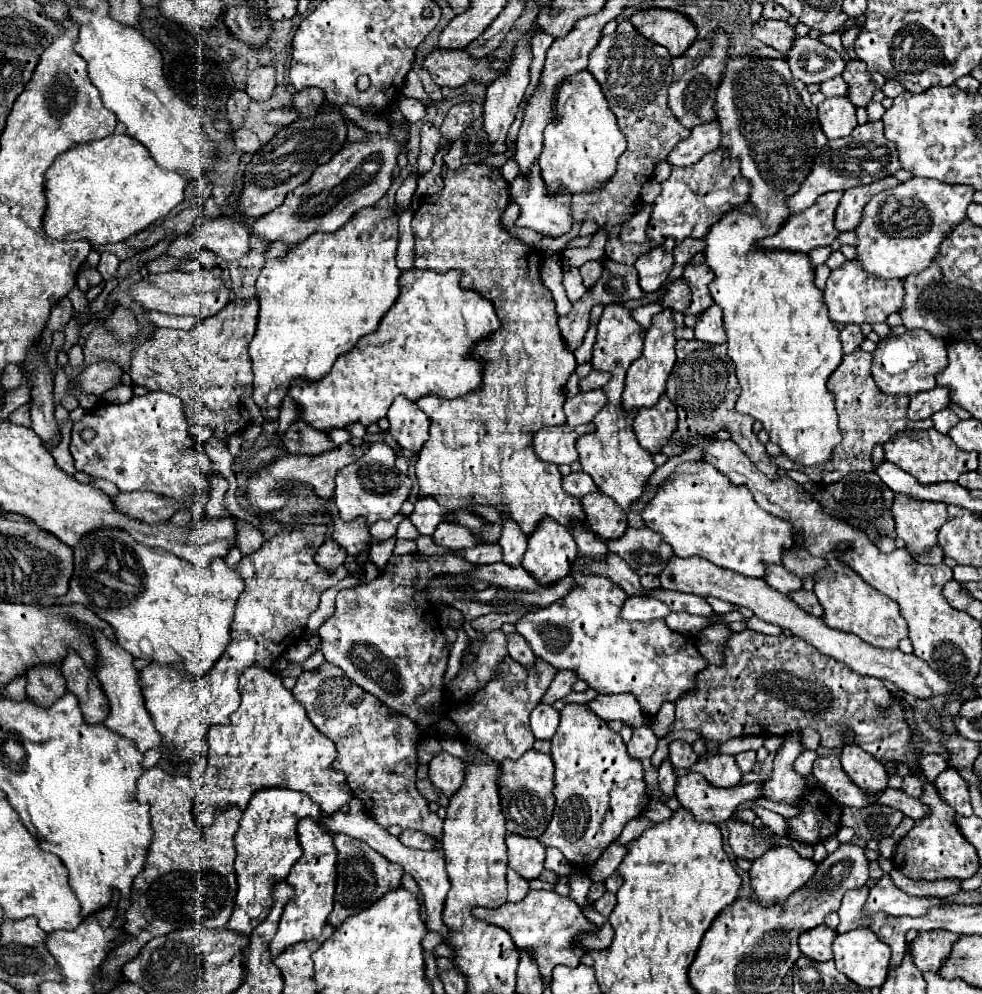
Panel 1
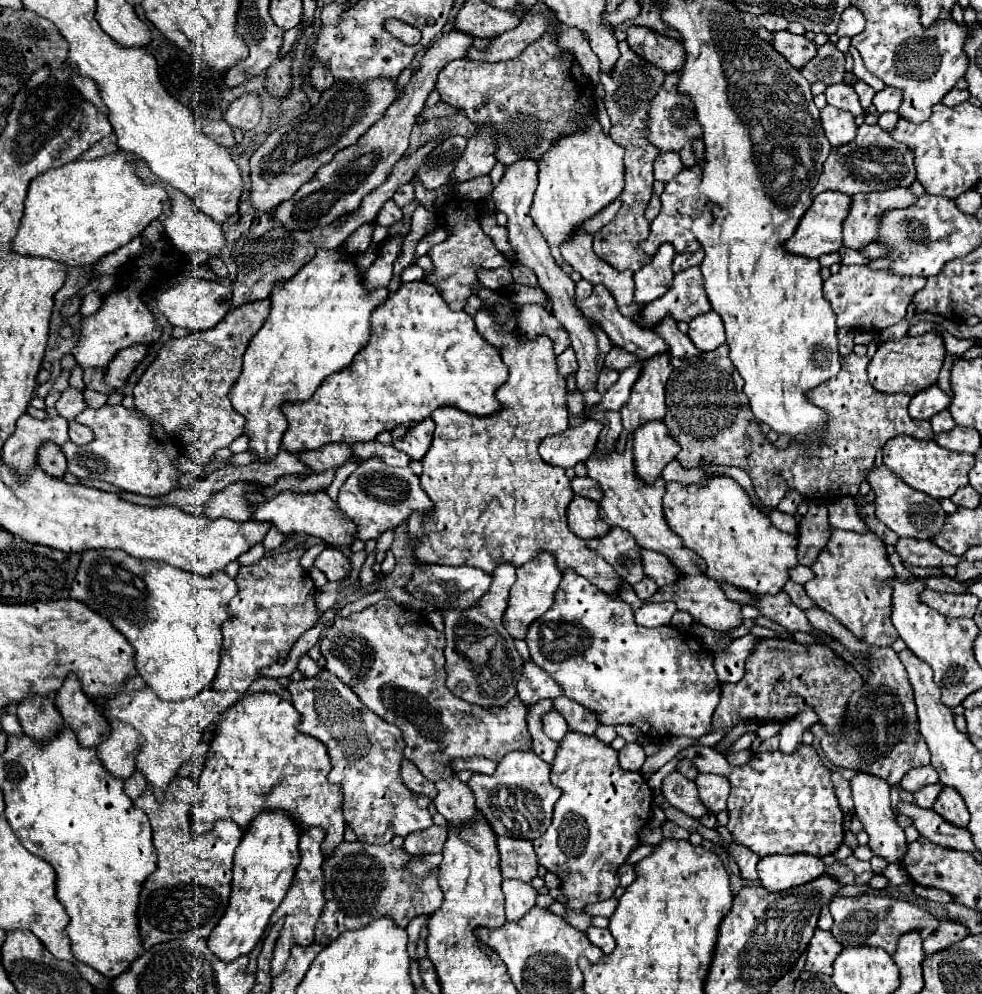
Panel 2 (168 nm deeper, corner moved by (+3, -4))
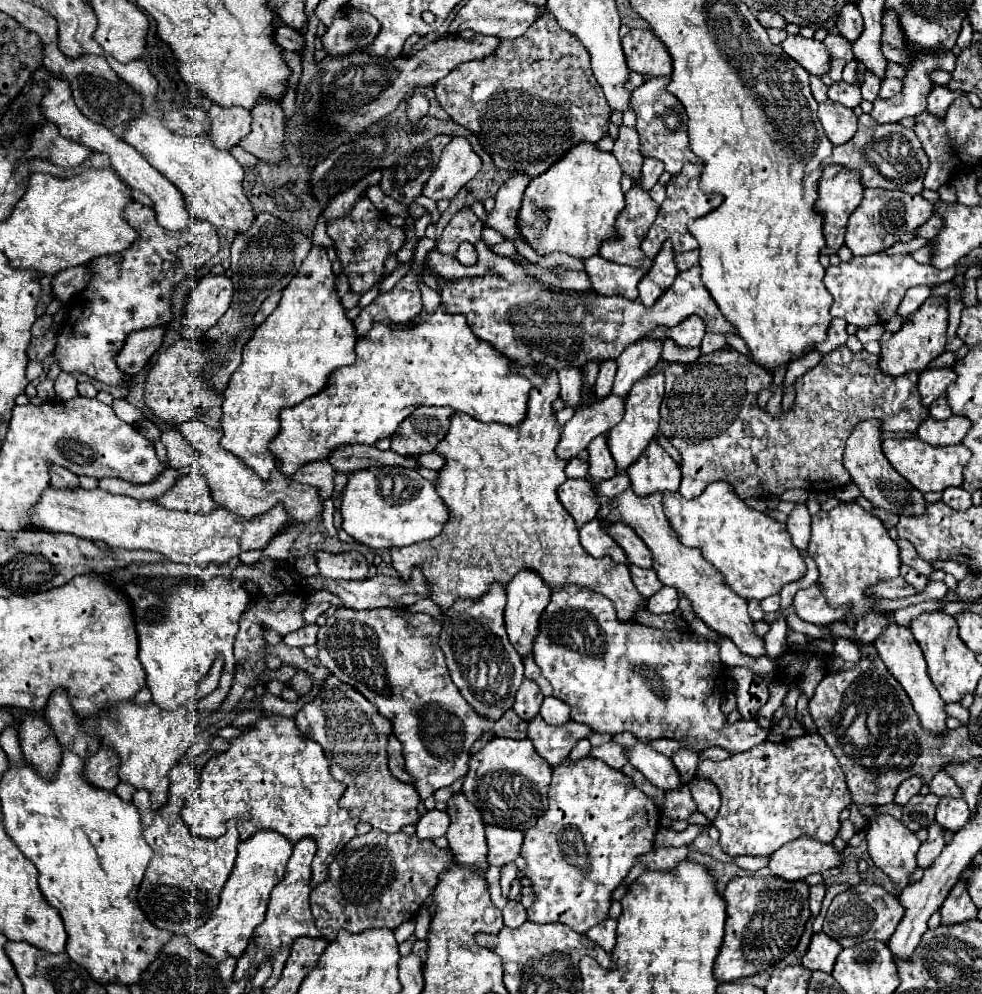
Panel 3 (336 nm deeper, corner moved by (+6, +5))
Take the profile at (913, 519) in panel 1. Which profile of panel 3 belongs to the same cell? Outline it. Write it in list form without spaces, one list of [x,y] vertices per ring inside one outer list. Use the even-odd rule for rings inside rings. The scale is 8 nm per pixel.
[[[876,419],[862,421],[854,427],[852,435],[846,441],[846,451],[844,451],[844,467],[852,475],[852,481],[858,485],[860,493],[878,509],[884,509],[896,515],[910,515],[910,517],[924,515],[928,507],[924,495],[890,465],[890,461],[884,457],[880,449],[880,443],[882,443],[880,423]]]

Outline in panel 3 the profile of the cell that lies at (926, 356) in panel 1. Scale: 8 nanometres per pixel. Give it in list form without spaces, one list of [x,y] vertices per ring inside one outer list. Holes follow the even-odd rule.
[[[928,297],[924,305],[912,315],[910,323],[902,325],[886,343],[882,343],[882,353],[878,367],[886,375],[902,375],[908,371],[924,371],[930,361],[944,353],[946,347],[946,327],[948,327],[948,303],[944,297]]]

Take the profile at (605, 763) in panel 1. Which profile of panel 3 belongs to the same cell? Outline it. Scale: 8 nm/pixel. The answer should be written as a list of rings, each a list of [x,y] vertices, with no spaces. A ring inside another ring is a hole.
[[[584,757],[580,761],[566,759],[552,769],[550,807],[530,831],[526,831],[522,857],[526,859],[526,877],[532,881],[536,901],[528,909],[528,919],[534,923],[566,923],[576,933],[586,933],[590,927],[608,917],[610,893],[622,883],[638,855],[652,851],[654,833],[660,827],[658,807],[634,785],[634,781],[598,759]]]

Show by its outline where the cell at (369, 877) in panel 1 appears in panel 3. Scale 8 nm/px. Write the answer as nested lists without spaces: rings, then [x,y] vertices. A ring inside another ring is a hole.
[[[378,829],[356,835],[330,863],[328,879],[312,889],[310,905],[316,927],[326,941],[334,939],[340,929],[350,933],[376,927],[396,929],[416,917],[414,913],[430,897],[438,875],[450,861],[450,849],[438,849],[430,839],[422,841],[416,835],[388,835]]]

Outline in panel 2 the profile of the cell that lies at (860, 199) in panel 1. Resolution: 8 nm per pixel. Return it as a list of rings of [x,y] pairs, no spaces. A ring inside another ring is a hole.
[[[893,188],[889,192],[867,192],[853,196],[851,212],[843,224],[843,246],[861,250],[877,242],[879,220],[895,208],[909,208],[917,202],[909,188]]]

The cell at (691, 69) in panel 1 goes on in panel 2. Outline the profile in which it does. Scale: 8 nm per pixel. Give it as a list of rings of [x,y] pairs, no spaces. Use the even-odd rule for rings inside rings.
[[[663,88],[657,92],[657,96],[651,102],[649,114],[647,114],[647,140],[659,148],[661,152],[677,152],[683,166],[695,166],[699,164],[699,160],[693,154],[693,140],[701,136],[701,126],[697,124],[695,112],[693,112],[693,102],[689,100],[689,96],[681,96],[675,88],[665,90]]]

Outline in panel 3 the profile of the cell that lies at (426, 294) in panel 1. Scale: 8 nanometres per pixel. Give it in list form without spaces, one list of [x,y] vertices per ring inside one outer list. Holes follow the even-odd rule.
[[[440,303],[434,313],[422,313],[410,325],[374,323],[372,329],[356,343],[356,361],[332,371],[328,385],[306,401],[280,411],[282,429],[270,443],[270,451],[282,459],[282,473],[292,475],[300,465],[324,459],[336,447],[350,443],[374,445],[378,439],[394,435],[398,425],[420,405],[446,405],[478,421],[496,421],[520,425],[526,417],[526,403],[532,383],[522,375],[508,371],[508,359],[490,343],[478,339],[468,327],[464,315],[452,315]]]

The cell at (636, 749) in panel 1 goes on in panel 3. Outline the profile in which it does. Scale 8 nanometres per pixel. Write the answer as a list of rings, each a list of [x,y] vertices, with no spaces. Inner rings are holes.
[[[616,741],[604,743],[604,745],[600,745],[600,747],[592,747],[590,755],[596,757],[596,759],[602,759],[602,761],[608,763],[612,769],[622,769],[622,767],[626,765],[626,747],[622,747],[622,745],[616,743]]]

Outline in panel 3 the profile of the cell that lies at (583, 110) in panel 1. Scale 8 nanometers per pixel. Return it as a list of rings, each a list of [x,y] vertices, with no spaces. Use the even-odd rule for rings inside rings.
[[[578,143],[572,147],[566,157],[558,159],[554,167],[546,173],[534,177],[524,191],[524,201],[518,215],[520,233],[526,237],[528,245],[538,251],[538,255],[548,255],[554,251],[564,251],[578,259],[596,255],[600,243],[614,237],[614,221],[624,209],[624,193],[620,189],[620,179],[624,171],[610,151],[600,151],[594,143]]]

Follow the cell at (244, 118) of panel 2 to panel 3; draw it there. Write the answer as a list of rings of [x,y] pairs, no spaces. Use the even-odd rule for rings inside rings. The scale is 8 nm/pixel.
[[[212,103],[208,115],[212,121],[208,137],[220,149],[232,149],[244,135],[250,133],[252,115],[244,107],[218,107]]]

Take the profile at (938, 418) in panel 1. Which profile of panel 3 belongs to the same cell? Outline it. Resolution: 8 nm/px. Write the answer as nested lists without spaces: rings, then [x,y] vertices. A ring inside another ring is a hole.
[[[944,395],[932,403],[932,407],[930,407],[930,415],[932,415],[934,419],[938,419],[938,421],[940,421],[940,419],[948,419],[948,417],[952,415],[952,411],[950,411],[950,407],[948,407]]]

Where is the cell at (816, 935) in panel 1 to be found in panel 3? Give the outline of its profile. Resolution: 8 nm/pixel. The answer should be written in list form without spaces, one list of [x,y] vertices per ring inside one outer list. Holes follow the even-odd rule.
[[[814,933],[810,947],[806,951],[806,955],[802,957],[802,965],[810,971],[826,971],[830,973],[834,967],[834,961],[838,957],[838,953],[842,951],[842,945],[834,939],[830,939],[826,933]]]

